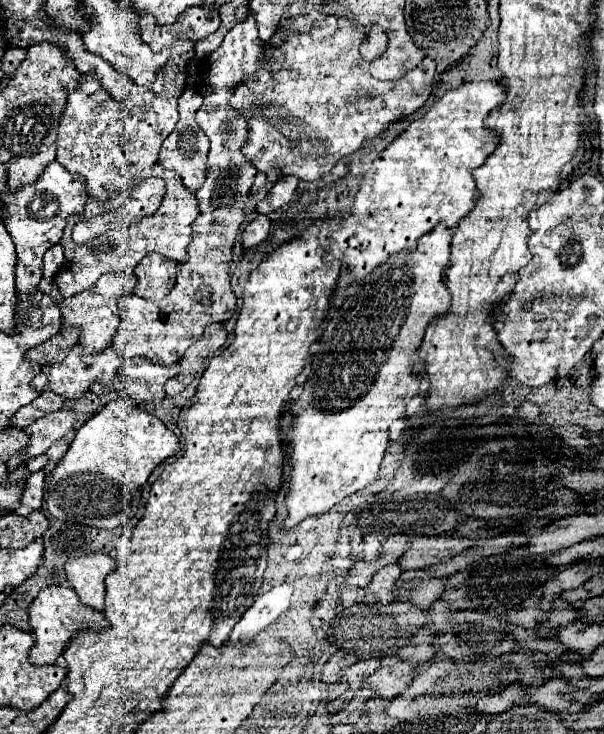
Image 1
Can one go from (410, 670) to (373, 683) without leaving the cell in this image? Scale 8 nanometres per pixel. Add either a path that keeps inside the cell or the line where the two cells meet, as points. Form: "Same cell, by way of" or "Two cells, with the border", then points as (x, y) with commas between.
Same cell, by way of (393, 677)

